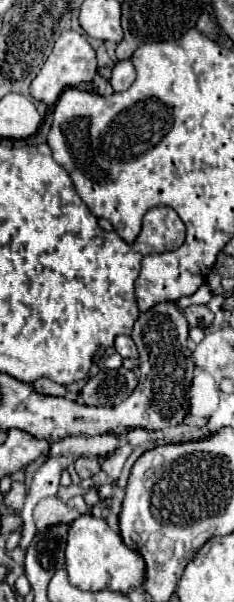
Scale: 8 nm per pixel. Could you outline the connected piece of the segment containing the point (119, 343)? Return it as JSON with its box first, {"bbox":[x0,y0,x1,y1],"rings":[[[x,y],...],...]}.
{"bbox":[115,335,137,359],"rings":[[[119,335],[115,339],[115,349],[117,349],[117,353],[121,357],[133,357],[133,359],[137,359],[137,347],[135,347],[135,343],[133,343],[133,339],[129,335]]]}

